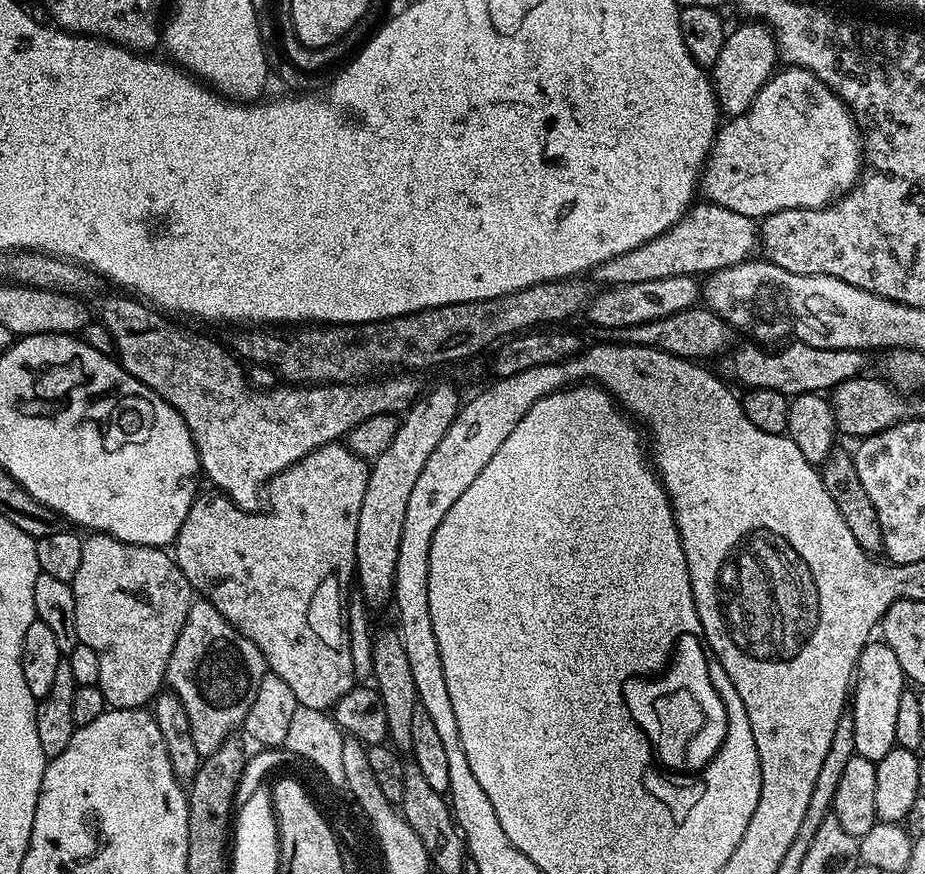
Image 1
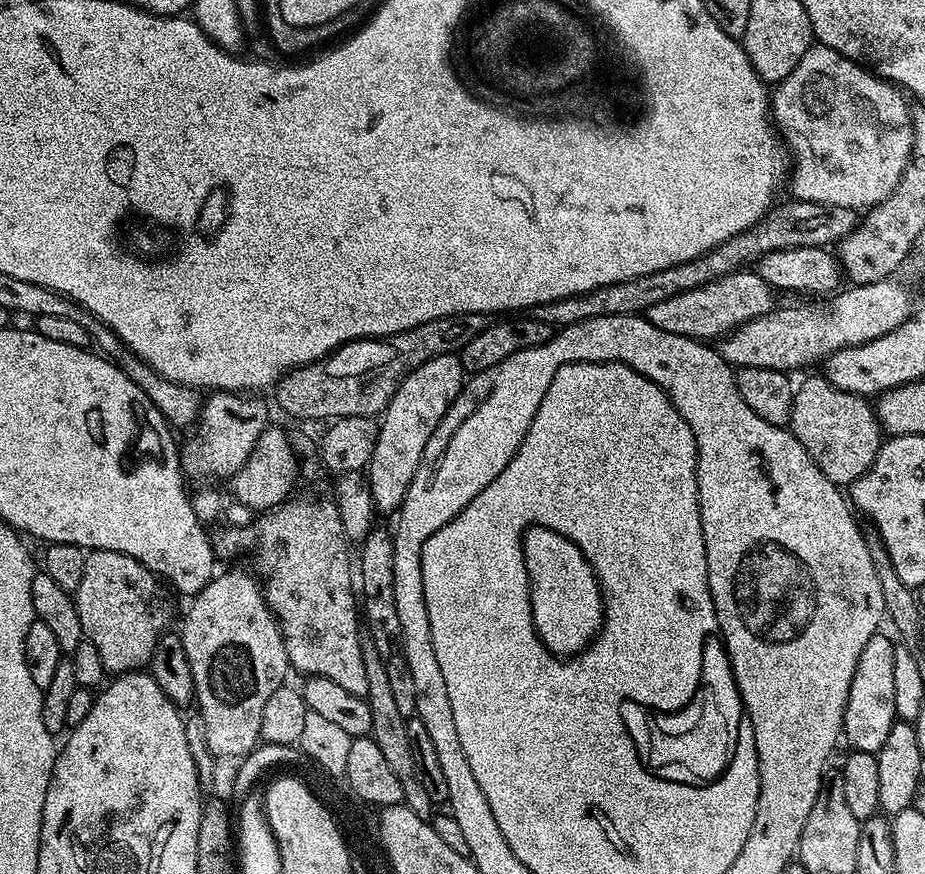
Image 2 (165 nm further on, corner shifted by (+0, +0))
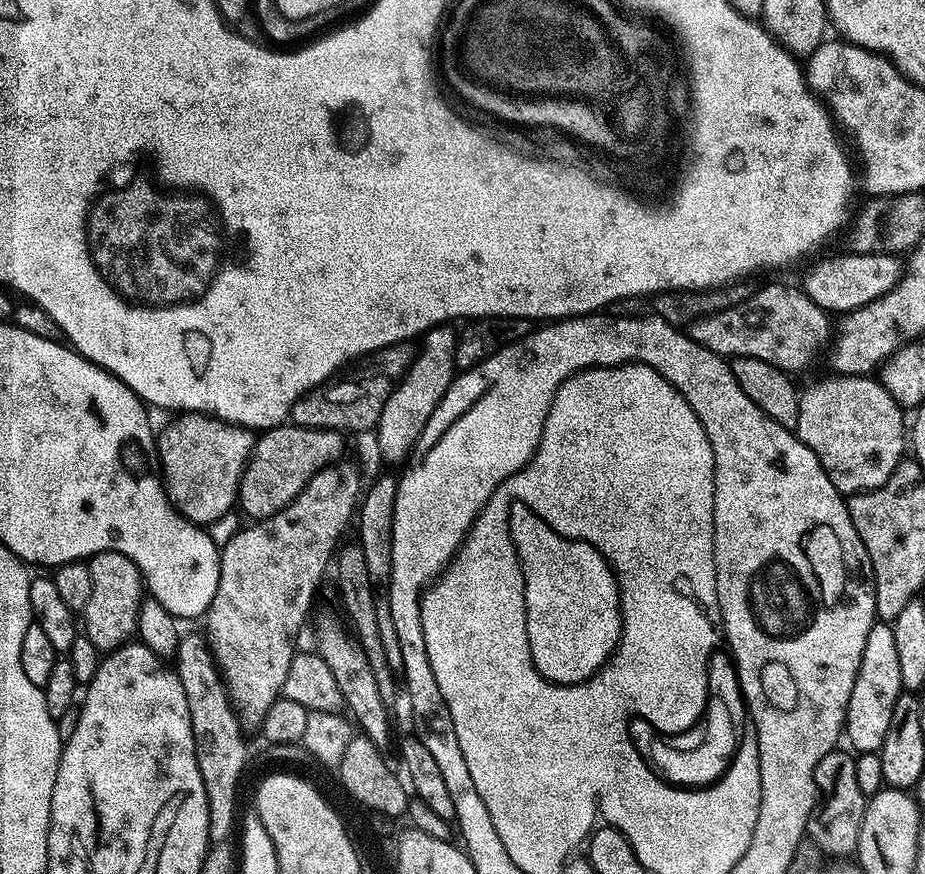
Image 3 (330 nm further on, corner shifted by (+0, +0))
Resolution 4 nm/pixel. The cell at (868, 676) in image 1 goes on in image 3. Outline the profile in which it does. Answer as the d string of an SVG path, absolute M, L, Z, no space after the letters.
M891 623L873 624L862 649L862 662L854 678L854 690L850 690L850 702L844 719L846 740L857 753L879 752L882 742L886 742L886 730L890 730L890 718L894 714L894 702L898 702L904 688L902 674L898 667L898 650L894 643Z

